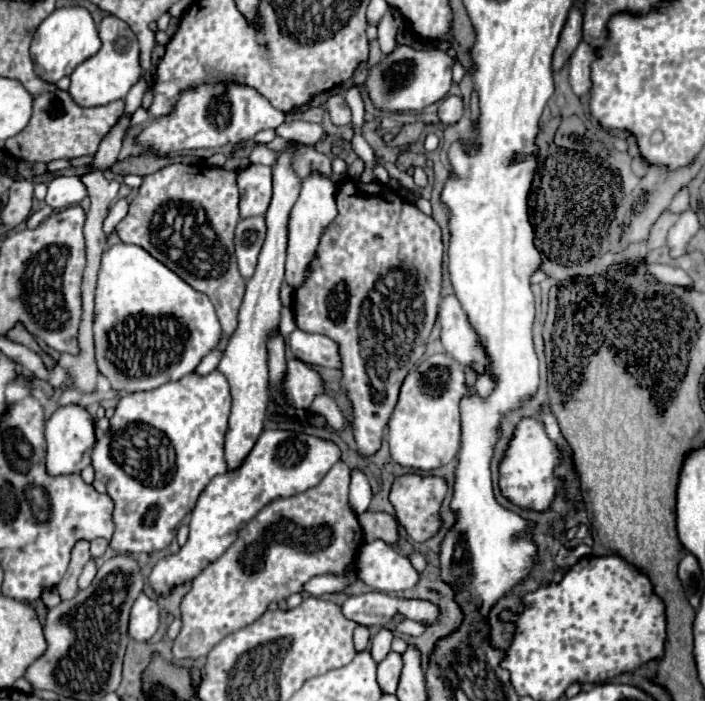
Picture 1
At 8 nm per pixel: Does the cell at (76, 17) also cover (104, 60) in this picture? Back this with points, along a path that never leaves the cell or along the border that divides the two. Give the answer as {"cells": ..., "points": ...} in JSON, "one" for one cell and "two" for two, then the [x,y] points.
{"cells":"two","points":[[70,77],[72,72],[82,62],[91,58],[100,50],[101,40],[97,29],[98,22]]}

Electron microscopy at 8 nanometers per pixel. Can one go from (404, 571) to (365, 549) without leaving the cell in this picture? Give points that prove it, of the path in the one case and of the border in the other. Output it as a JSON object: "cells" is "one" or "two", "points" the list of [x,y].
{"cells":"one","points":[[384,563]]}

